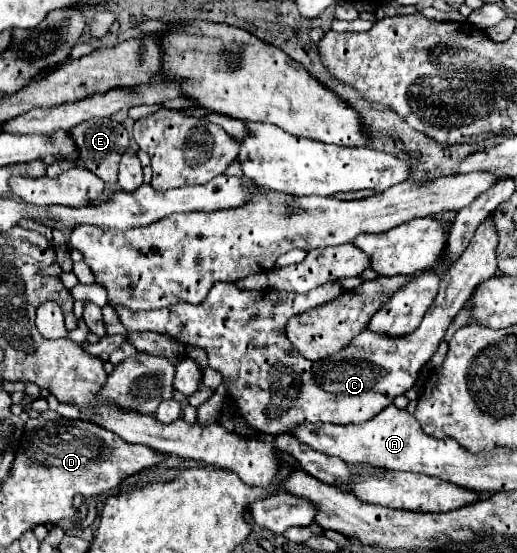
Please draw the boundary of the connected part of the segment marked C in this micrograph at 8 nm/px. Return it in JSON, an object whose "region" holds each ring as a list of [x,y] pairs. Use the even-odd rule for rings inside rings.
{"region":[[[488,217],[474,233],[470,245],[466,251],[452,263],[452,267],[444,273],[440,279],[440,291],[436,301],[430,305],[428,313],[424,315],[420,327],[404,337],[388,337],[382,333],[374,333],[370,329],[364,329],[358,335],[358,341],[352,339],[342,351],[340,359],[324,359],[324,361],[308,361],[304,359],[296,347],[286,337],[286,323],[288,319],[314,309],[318,305],[324,305],[338,295],[344,293],[344,287],[336,281],[324,283],[308,293],[292,293],[292,291],[280,291],[280,289],[264,289],[264,291],[246,291],[238,289],[234,283],[216,283],[212,291],[208,293],[206,301],[202,305],[172,305],[168,309],[158,311],[132,311],[124,305],[116,305],[116,313],[120,323],[124,325],[124,335],[104,335],[96,345],[84,347],[90,355],[100,353],[112,353],[120,349],[128,341],[128,335],[134,331],[154,331],[168,335],[184,345],[202,347],[208,353],[210,367],[218,371],[224,379],[226,387],[226,401],[230,401],[236,409],[236,413],[244,419],[244,423],[258,431],[258,433],[290,433],[298,425],[304,423],[364,423],[372,419],[380,409],[388,407],[398,395],[406,395],[420,373],[420,369],[430,361],[430,357],[436,353],[440,341],[444,339],[444,333],[448,325],[454,321],[458,311],[466,305],[468,297],[472,295],[472,289],[476,289],[478,283],[490,279],[496,275],[496,231],[492,225],[492,217]]]}

